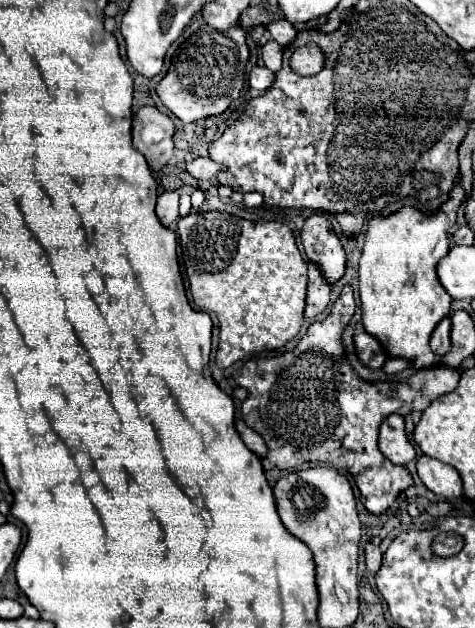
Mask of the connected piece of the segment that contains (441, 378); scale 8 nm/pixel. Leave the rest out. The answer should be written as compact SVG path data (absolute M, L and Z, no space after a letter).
M345 286L339 300L333 304L331 314L321 320L313 322L307 330L307 334L299 340L299 344L285 354L273 356L273 358L251 358L247 360L241 370L235 374L235 382L243 386L249 396L245 398L241 410L243 410L243 420L247 422L249 428L259 432L267 444L267 460L281 468L289 470L301 462L321 462L321 464L331 464L333 468L347 470L355 482L357 488L361 490L361 502L371 514L383 514L395 498L413 486L413 478L405 466L395 466L393 462L387 462L387 458L381 454L377 448L377 432L379 424L383 422L385 416L393 414L399 410L399 414L409 414L409 412L423 412L431 402L441 398L443 394L451 392L457 388L459 374L453 368L445 368L441 364L423 368L413 374L413 382L365 382L361 380L353 368L347 364L343 358L343 346L341 346L341 332L349 324L349 320L355 314L355 300L353 300L353 290L351 286Z

